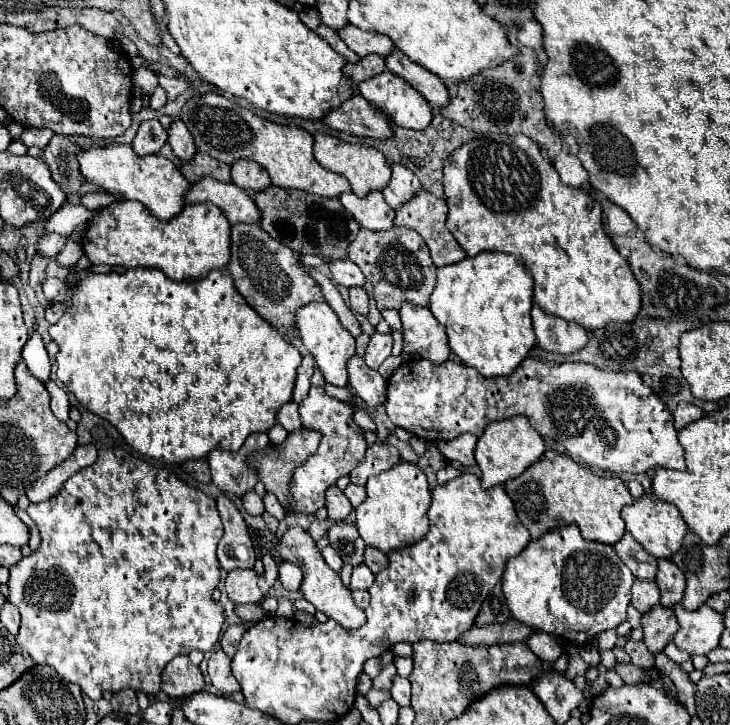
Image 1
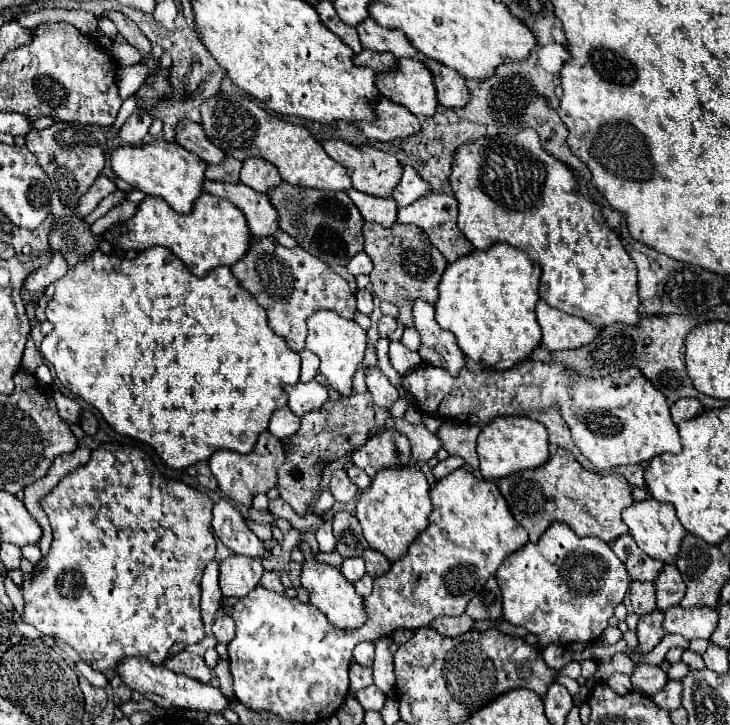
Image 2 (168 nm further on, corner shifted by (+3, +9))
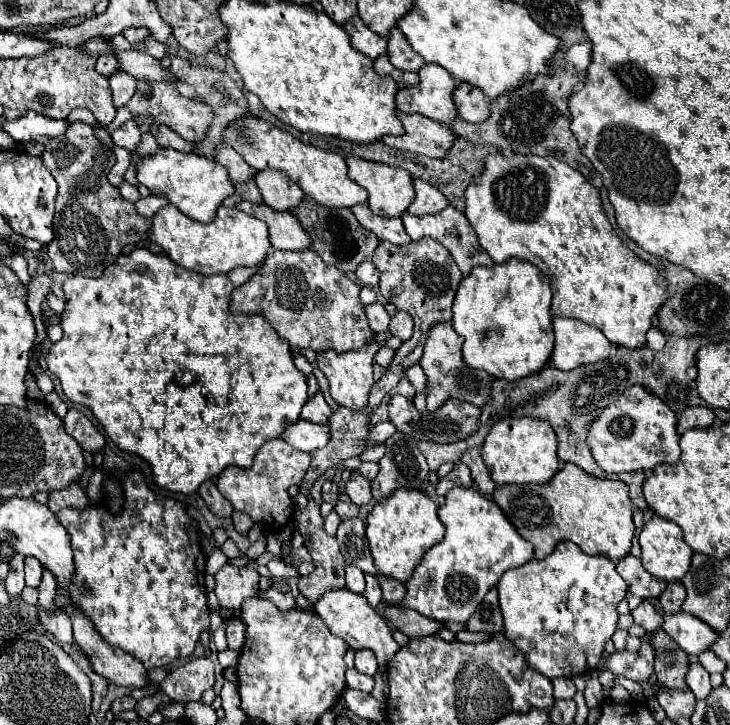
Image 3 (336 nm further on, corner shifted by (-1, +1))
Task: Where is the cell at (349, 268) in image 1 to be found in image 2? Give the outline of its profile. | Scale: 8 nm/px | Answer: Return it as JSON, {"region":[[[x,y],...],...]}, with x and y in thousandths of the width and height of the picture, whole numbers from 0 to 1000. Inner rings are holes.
{"region":[[[489,349],[486,354],[481,354],[481,360],[475,363],[475,374],[481,377],[481,379],[505,379],[508,377],[508,371],[511,371],[511,363],[508,363],[508,357],[503,354],[503,349]]]}

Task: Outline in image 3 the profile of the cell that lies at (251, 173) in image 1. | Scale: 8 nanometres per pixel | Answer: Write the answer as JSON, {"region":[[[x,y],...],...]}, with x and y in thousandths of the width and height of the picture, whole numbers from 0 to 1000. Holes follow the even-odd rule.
{"region":[[[355,236],[349,244],[363,283],[379,291],[399,291],[404,288],[415,274],[418,266],[404,255],[390,239],[385,236]]]}

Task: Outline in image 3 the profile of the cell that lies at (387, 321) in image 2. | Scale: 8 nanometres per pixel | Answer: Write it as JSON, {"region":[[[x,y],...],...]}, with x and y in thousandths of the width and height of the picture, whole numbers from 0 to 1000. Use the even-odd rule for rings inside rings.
{"region":[[[544,429],[536,437],[533,457],[536,457],[536,462],[547,465],[549,470],[563,468],[563,462],[566,462],[566,440],[563,440],[563,434],[560,432],[552,432],[552,429]]]}

